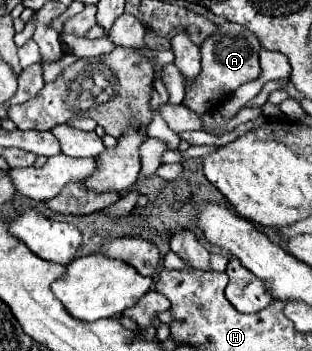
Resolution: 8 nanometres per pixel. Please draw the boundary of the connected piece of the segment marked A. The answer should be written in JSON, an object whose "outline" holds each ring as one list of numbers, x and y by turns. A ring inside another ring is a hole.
{"outline":[[225,23,219,27,219,33,211,35,201,45,201,73,193,87,185,93,183,105,195,113,205,113,217,107,223,99,227,99,237,87,247,81,259,77,259,49,261,43,257,37,237,23]]}

